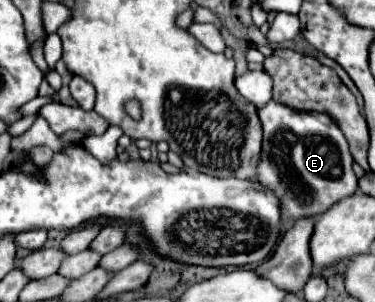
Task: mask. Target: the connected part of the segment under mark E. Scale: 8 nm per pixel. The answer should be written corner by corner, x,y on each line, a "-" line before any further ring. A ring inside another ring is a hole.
268,101
260,111
264,127
262,161
258,165
258,181
272,189
280,199
282,221
300,217
318,217
340,199
356,193
358,177
352,171
348,143
324,113
298,113
278,101

